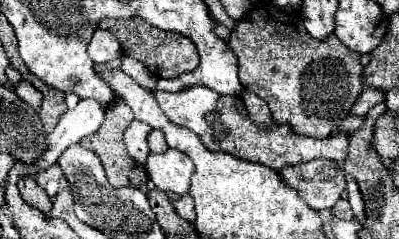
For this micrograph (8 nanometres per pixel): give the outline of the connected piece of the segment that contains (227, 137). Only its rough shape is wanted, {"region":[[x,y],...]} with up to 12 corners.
{"region":[[205,86],[155,92],[165,116],[273,170],[345,160],[349,136],[261,130],[239,96]]}

